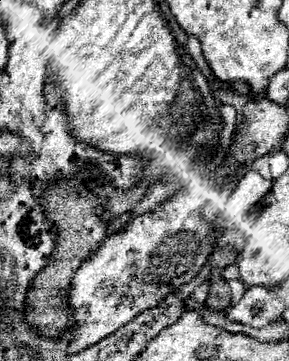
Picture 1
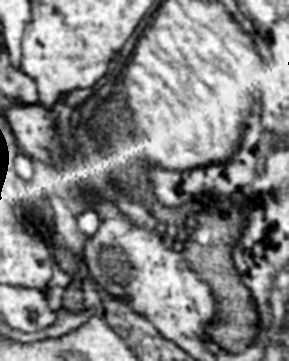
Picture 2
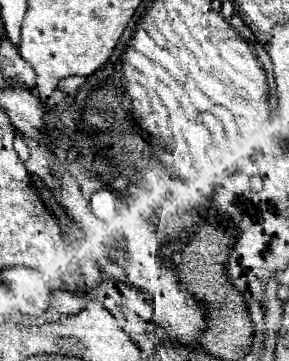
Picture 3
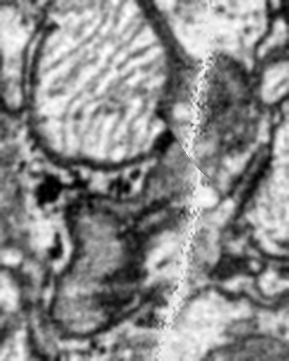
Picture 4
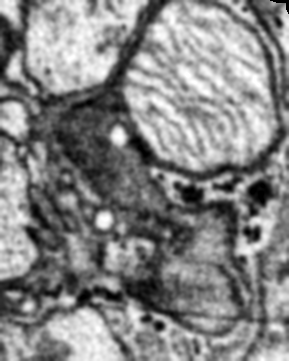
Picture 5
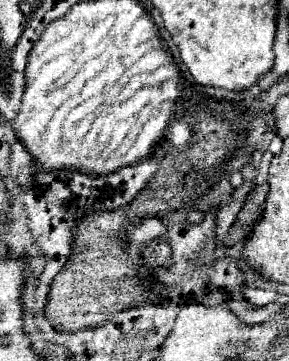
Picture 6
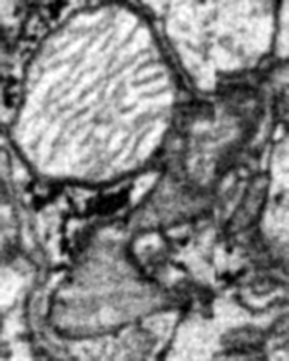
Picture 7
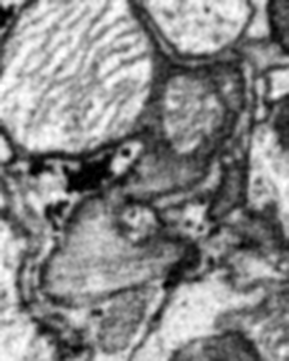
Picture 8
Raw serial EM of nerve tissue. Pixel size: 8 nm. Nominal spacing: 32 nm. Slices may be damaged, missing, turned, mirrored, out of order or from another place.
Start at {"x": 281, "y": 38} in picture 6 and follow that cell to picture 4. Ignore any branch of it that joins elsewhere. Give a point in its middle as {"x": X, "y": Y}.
{"x": 281, "y": 32}

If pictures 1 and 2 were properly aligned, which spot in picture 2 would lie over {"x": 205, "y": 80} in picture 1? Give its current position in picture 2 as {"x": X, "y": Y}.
{"x": 103, "y": 90}

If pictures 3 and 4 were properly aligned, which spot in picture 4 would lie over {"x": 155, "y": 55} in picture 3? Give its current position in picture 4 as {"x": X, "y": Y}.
{"x": 133, "y": 50}

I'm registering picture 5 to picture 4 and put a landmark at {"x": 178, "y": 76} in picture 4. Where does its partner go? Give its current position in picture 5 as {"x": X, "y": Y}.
{"x": 116, "y": 101}

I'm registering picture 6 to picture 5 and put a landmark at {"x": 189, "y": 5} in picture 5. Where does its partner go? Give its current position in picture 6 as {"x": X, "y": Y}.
{"x": 109, "y": 3}

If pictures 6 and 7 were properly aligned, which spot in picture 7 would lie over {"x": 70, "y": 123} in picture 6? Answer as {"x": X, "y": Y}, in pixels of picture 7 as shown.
{"x": 69, "y": 133}

